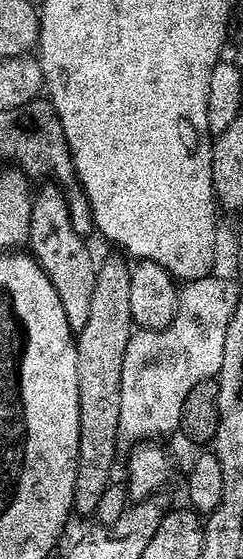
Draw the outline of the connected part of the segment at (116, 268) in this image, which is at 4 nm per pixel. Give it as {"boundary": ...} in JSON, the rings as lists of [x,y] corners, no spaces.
{"boundary":[[[123,256],[108,257],[99,262],[94,279],[94,295],[90,298],[90,316],[86,327],[75,334],[74,344],[78,355],[78,463],[76,464],[76,490],[72,496],[73,510],[78,514],[92,513],[104,501],[104,492],[112,481],[112,468],[116,465],[118,411],[122,408],[122,359],[126,343],[130,343],[134,322],[130,315],[130,275],[132,270]]]}

